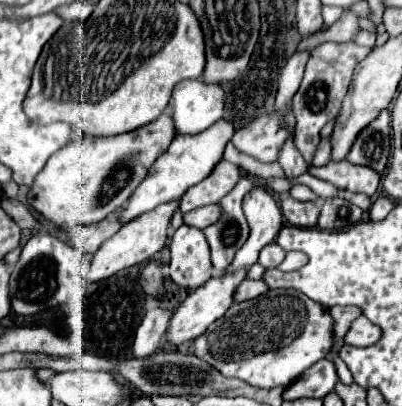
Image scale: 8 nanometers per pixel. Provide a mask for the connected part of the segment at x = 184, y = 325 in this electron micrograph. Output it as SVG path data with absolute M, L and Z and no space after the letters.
M241 271L239 275L219 275L219 277L213 277L205 285L201 285L193 293L189 293L187 299L179 305L179 309L171 317L169 329L165 331L165 341L169 345L173 345L173 347L179 347L183 343L191 343L193 339L197 339L215 319L219 319L231 307L235 285L239 285L245 279L245 273L247 271Z

